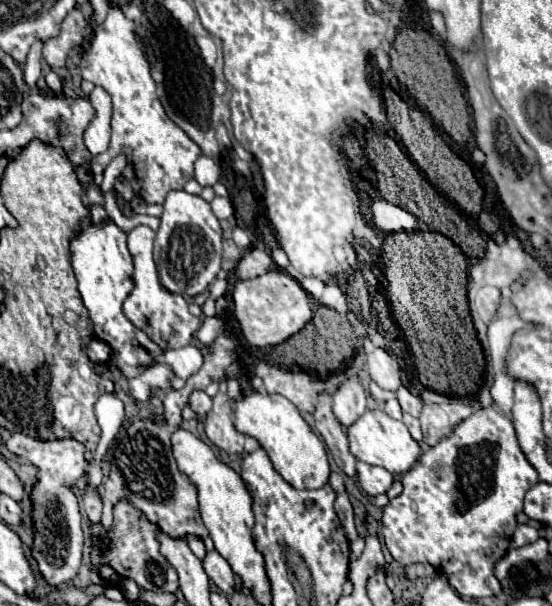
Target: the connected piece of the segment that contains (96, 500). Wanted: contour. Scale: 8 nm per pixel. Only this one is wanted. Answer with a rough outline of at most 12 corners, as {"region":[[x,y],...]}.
{"region":[[87,486],[83,502],[89,522],[101,518],[103,504],[99,492]]}

